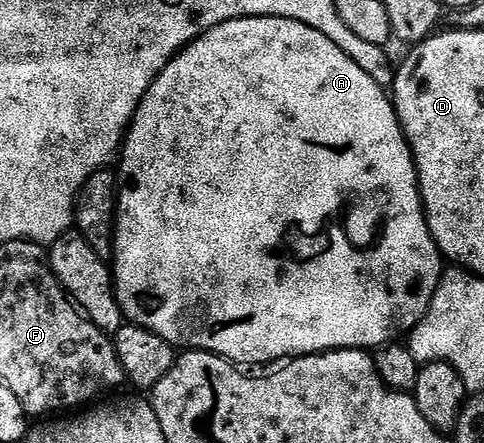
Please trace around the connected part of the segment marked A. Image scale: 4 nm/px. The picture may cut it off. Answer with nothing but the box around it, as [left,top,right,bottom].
[112,18,444,367]

